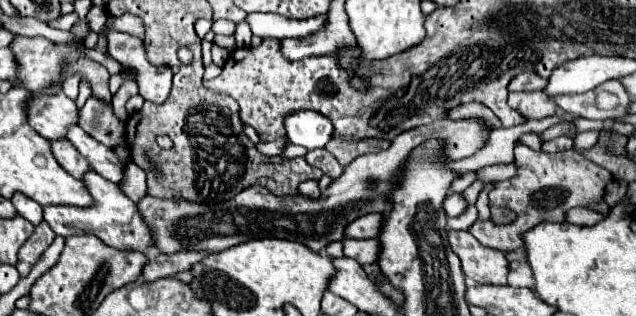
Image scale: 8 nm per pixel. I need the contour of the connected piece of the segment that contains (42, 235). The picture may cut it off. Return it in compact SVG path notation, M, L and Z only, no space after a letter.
M43 220L35 232L31 234L31 238L25 242L25 246L21 246L19 250L19 262L17 262L17 270L21 274L21 278L27 278L31 268L39 262L39 258L43 256L43 252L51 246L51 242L55 240L53 230L49 230L49 224Z

